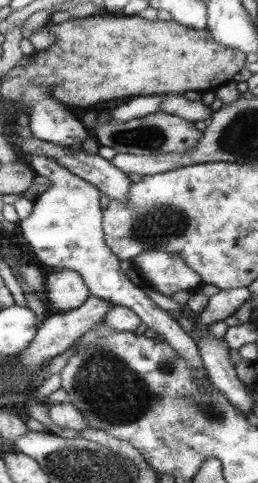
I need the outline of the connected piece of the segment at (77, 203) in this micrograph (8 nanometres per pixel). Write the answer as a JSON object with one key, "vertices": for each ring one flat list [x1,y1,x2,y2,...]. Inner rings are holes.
{"vertices":[[35,154,26,160,37,176,49,180,49,188,33,200,31,214,25,220,18,221,21,236,27,240,29,248,33,248,33,254,44,266,52,266,55,270,74,270,83,277,91,295,130,308,149,330,163,336,163,340,174,348,179,358,188,360,188,365,194,368,194,374,201,381,201,385,207,387,210,381,196,340,189,336,166,310,155,304,140,286,123,274,120,268,121,260,105,245,102,227,104,210,99,203,101,191,59,166,55,159]]}

